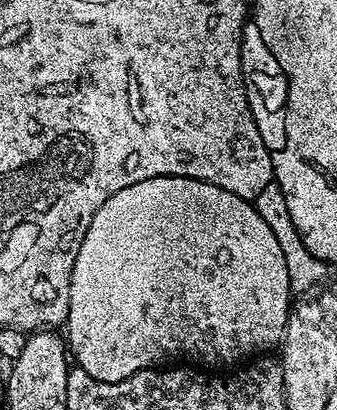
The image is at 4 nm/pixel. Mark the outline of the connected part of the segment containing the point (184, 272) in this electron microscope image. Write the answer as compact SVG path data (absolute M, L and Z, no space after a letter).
M155 177L154 179L146 179L142 183L134 183L130 187L122 187L122 191L110 195L110 199L106 199L106 203L102 203L102 207L98 207L94 219L90 219L90 227L86 231L86 239L82 239L82 247L78 247L78 259L74 259L74 271L70 279L70 307L68 308L68 320L66 322L66 330L68 329L68 333L66 332L66 345L70 350L71 360L82 371L86 371L86 375L94 375L94 379L98 379L102 383L118 383L122 379L126 379L143 369L164 367L169 363L175 363L180 367L208 367L204 365L220 364L228 365L224 367L232 367L237 363L243 362L245 360L243 357L247 353L254 352L255 349L273 348L272 350L275 350L283 342L286 323L288 322L288 311L293 301L294 294L292 292L292 284L290 283L290 275L286 271L286 255L282 255L282 243L278 243L274 231L270 231L270 226L267 225L266 219L262 219L262 215L258 215L253 202L242 199L230 191L222 191L222 187L214 187L214 183L206 183L205 181L190 179L189 177Z

